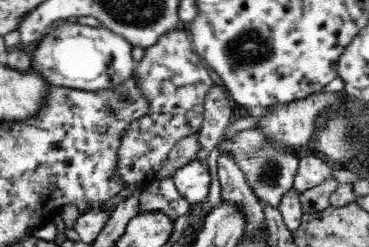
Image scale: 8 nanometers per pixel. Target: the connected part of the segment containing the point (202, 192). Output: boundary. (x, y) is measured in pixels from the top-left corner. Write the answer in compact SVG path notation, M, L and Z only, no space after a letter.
M191 161L177 169L172 179L180 195L191 205L207 201L212 175L206 162Z

